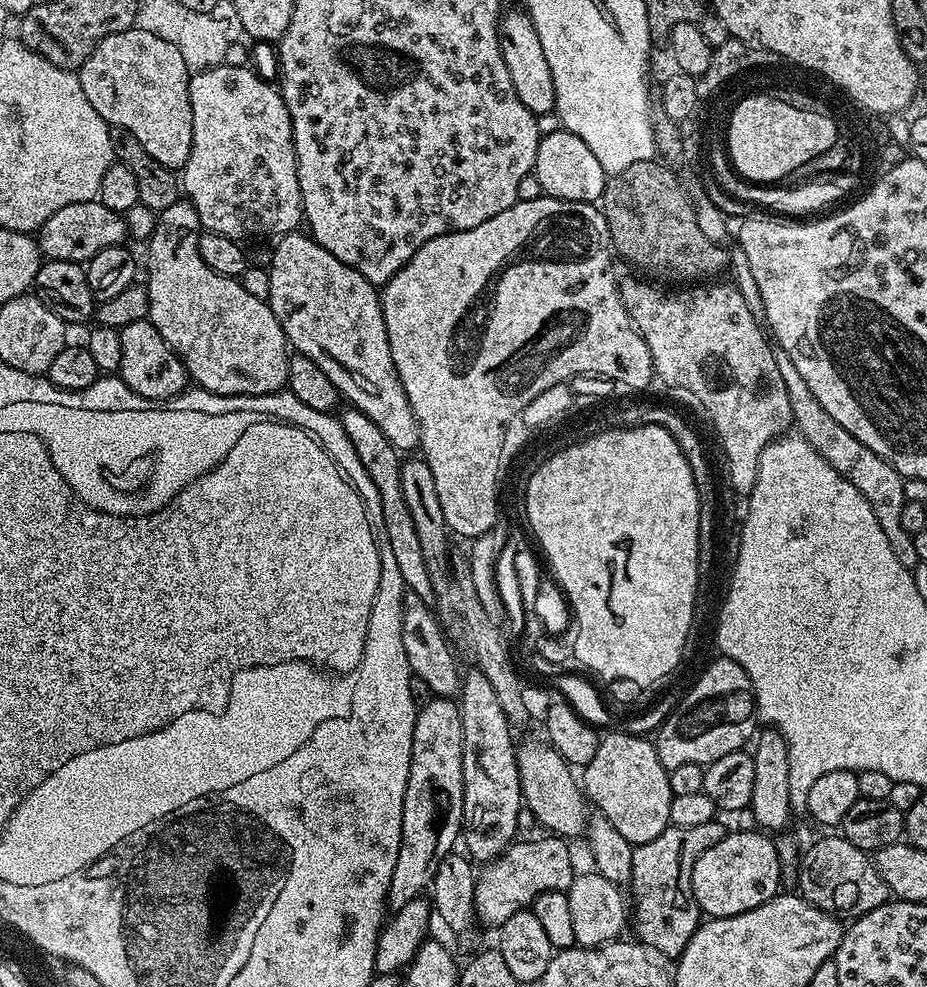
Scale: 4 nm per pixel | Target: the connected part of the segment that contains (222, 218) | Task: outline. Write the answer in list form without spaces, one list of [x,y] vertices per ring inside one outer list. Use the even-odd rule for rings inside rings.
[[[220,63],[197,71],[189,79],[194,142],[190,146],[190,158],[186,158],[182,169],[182,192],[187,203],[194,206],[201,229],[226,234],[226,238],[241,242],[247,241],[247,236],[287,236],[297,231],[304,220],[290,110],[286,110],[279,87],[275,83],[267,84],[251,70],[248,66],[235,68]]]

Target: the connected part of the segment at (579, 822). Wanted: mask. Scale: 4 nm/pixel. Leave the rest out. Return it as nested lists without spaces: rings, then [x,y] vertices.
[[[521,739],[516,750],[523,803],[549,833],[561,838],[583,837],[588,826],[590,808],[581,781],[577,773],[576,776],[572,773],[575,772],[573,765],[566,763],[562,754],[555,752],[551,744],[540,740]]]

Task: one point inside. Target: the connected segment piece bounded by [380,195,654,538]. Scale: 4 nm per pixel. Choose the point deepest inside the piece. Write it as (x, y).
(481, 321)

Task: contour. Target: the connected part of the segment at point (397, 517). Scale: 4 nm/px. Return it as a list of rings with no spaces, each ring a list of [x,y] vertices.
[[[348,406],[345,412],[339,413],[338,419],[342,430],[350,438],[350,446],[361,460],[362,466],[366,466],[366,474],[370,474],[374,486],[378,486],[378,494],[382,494],[382,522],[386,526],[386,538],[390,538],[390,551],[398,561],[398,567],[402,573],[402,582],[409,593],[422,597],[423,600],[435,601],[434,586],[430,586],[430,570],[426,570],[426,562],[422,558],[422,545],[418,543],[418,533],[414,530],[414,521],[410,518],[410,509],[406,506],[406,498],[402,495],[402,463],[401,453],[396,447],[374,426],[374,422],[362,410]]]

